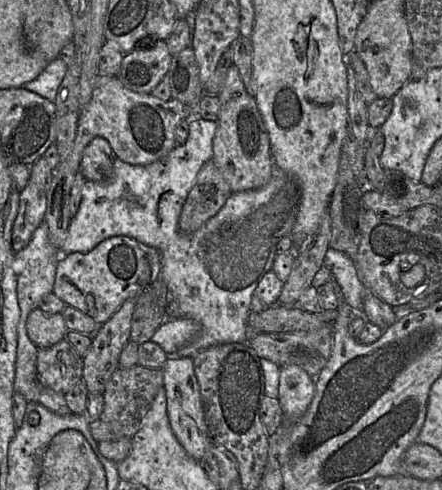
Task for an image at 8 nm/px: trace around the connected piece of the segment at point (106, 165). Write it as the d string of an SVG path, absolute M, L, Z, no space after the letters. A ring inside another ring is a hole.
M93 138L83 151L78 172L87 181L109 184L114 177L114 154L107 140Z

